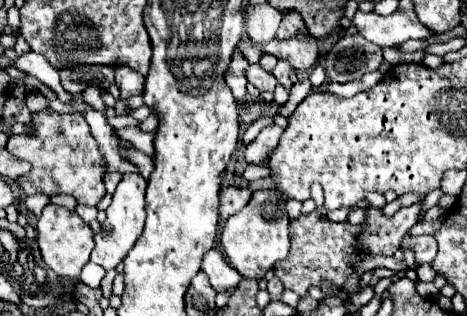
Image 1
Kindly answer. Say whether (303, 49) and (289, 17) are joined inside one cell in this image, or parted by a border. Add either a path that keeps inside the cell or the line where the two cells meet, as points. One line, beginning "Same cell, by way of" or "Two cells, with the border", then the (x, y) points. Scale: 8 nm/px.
Two cells, with the border (276, 39), (280, 41), (292, 39), (294, 36), (297, 35), (304, 35), (306, 38), (309, 38), (310, 36)

